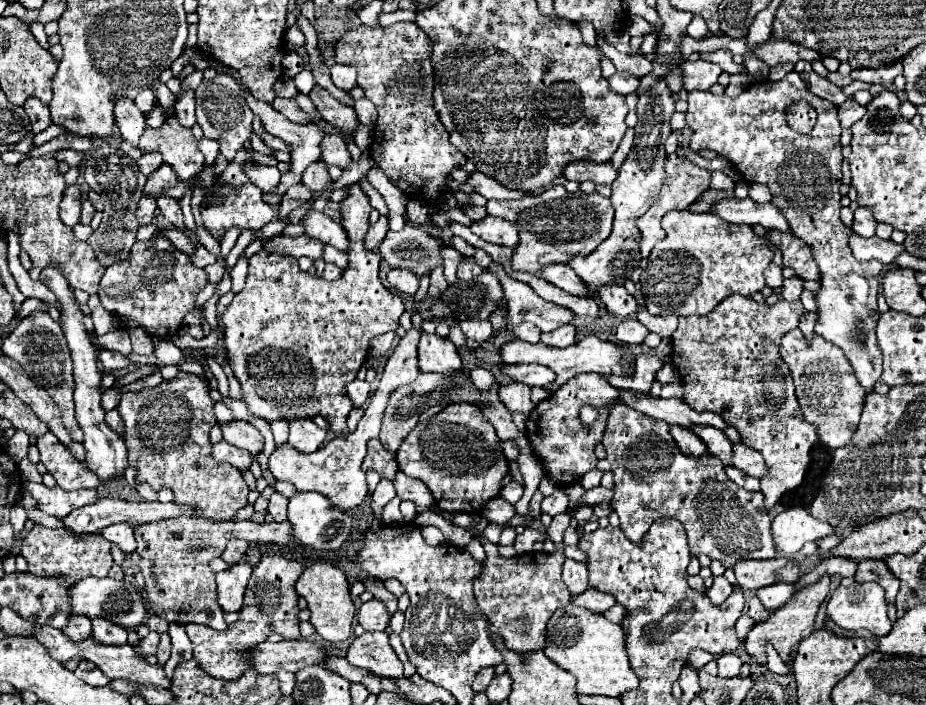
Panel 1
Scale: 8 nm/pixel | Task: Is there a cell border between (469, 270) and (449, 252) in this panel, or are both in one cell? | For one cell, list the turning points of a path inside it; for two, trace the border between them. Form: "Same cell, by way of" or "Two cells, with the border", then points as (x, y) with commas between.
Two cells, with the border (459, 280), (457, 276), (457, 270), (459, 270), (461, 262), (463, 262), (463, 260), (466, 257)

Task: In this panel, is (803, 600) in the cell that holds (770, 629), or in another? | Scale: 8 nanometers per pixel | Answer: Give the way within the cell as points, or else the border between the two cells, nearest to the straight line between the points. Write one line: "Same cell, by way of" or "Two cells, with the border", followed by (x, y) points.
Same cell, by way of (785, 615)

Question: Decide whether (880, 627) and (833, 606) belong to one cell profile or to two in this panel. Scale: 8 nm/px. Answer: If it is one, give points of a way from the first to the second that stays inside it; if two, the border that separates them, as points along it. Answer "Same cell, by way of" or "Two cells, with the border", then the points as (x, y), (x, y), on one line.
Same cell, by way of (843, 611)

